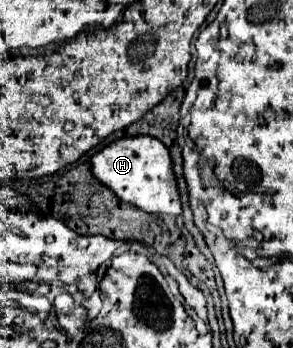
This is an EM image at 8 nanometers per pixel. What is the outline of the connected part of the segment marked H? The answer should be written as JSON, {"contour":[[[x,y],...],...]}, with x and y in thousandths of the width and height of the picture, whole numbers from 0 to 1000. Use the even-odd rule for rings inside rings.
{"contour":[[[509,388],[427,394],[372,411],[311,457],[311,497],[331,520],[365,532],[420,583],[447,583],[468,601],[522,618],[611,618],[618,578],[584,486],[584,451],[570,422]]]}

